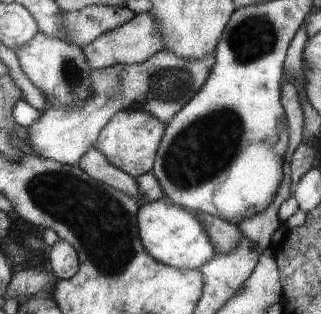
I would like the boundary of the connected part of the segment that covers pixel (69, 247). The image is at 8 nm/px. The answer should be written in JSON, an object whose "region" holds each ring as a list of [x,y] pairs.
{"region":[[[59,239],[50,249],[47,250],[46,265],[52,268],[52,272],[59,280],[70,279],[80,271],[81,260],[79,252],[74,244]]]}

